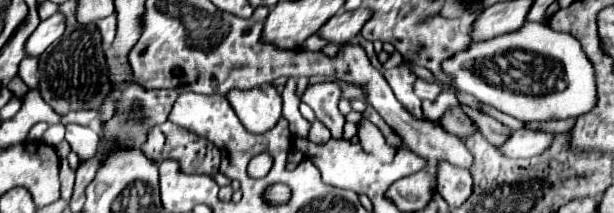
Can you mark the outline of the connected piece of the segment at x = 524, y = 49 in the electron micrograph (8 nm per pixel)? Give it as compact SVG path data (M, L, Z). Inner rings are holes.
M526 22L522 30L516 30L512 34L504 34L492 40L482 40L474 42L470 50L464 50L452 58L448 58L442 64L446 74L454 74L456 86L472 96L476 96L480 102L510 114L518 120L524 122L546 122L546 120L566 120L566 118L576 118L586 114L590 108L594 108L594 102L598 102L598 92L596 92L596 74L592 62L586 58L582 46L578 40L570 34L564 32L554 32L548 24L538 24L538 22ZM496 56L506 56L508 58L508 68L492 66Z

